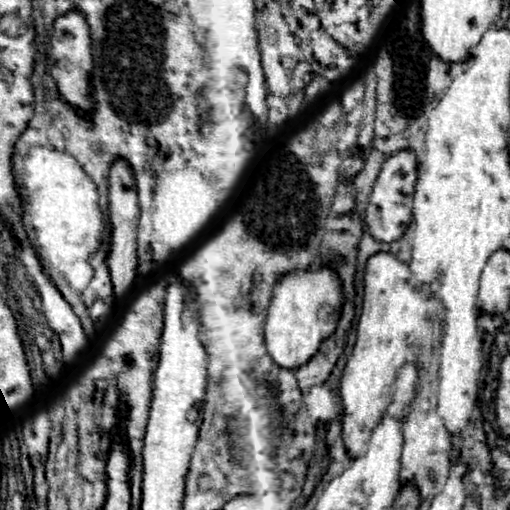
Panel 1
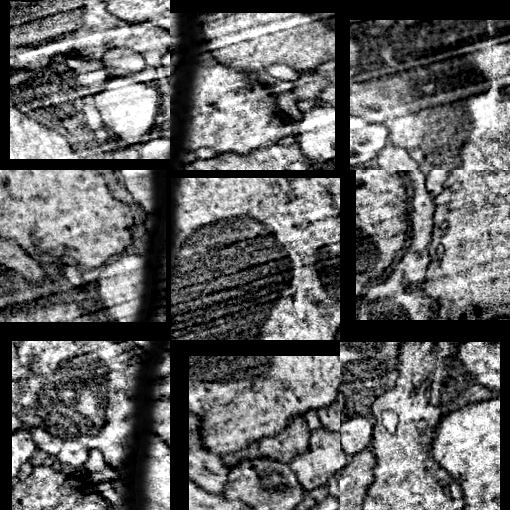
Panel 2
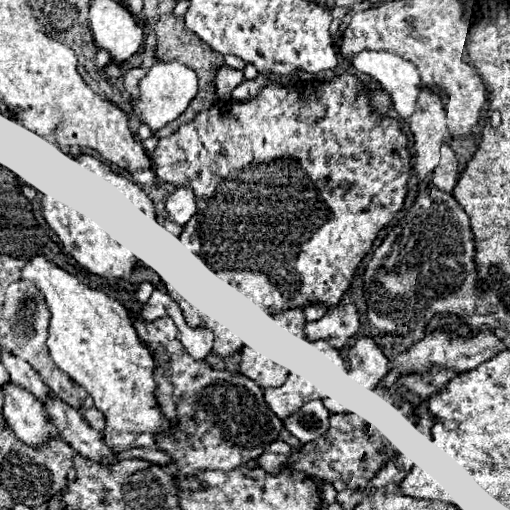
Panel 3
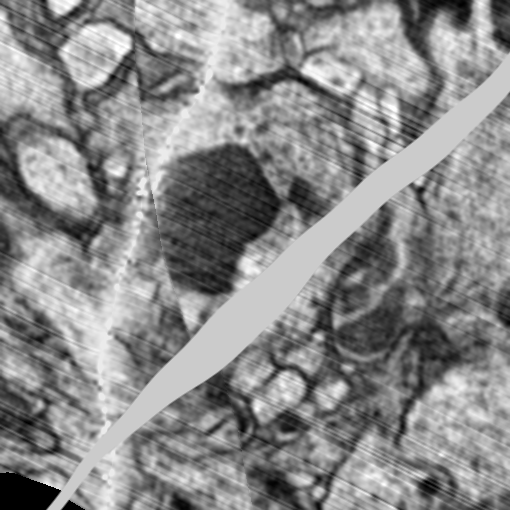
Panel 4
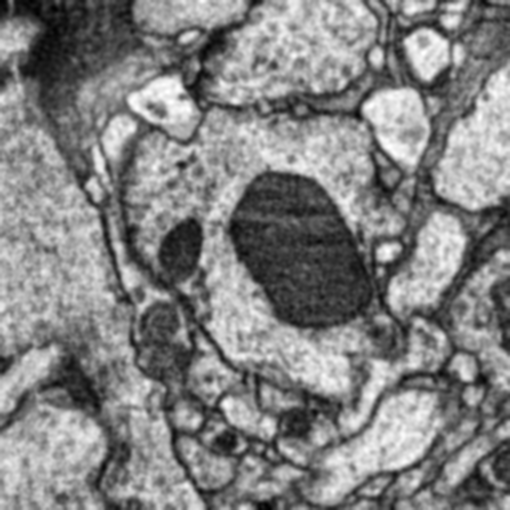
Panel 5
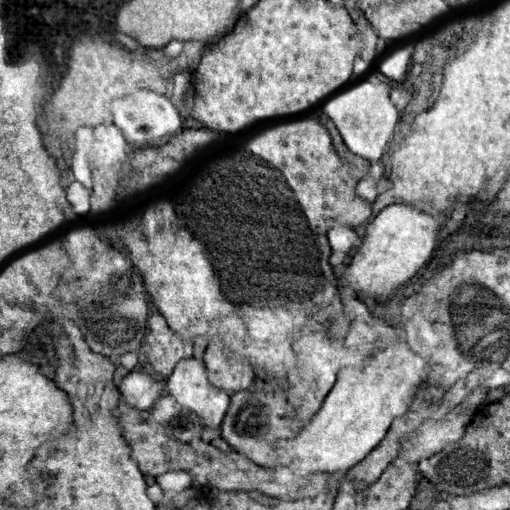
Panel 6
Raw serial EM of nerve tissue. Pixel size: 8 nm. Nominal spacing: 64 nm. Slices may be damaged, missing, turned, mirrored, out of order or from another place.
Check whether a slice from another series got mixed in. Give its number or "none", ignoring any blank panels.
1

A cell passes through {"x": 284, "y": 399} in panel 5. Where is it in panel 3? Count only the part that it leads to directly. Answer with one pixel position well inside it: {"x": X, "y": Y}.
{"x": 263, "y": 363}

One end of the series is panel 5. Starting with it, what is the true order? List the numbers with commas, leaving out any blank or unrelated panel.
5, 2, 6, 4, 3

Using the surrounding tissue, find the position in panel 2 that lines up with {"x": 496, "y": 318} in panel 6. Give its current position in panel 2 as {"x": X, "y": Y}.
{"x": 60, "y": 393}

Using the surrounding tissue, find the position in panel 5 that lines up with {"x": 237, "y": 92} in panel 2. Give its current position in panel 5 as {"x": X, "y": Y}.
{"x": 235, "y": 50}

